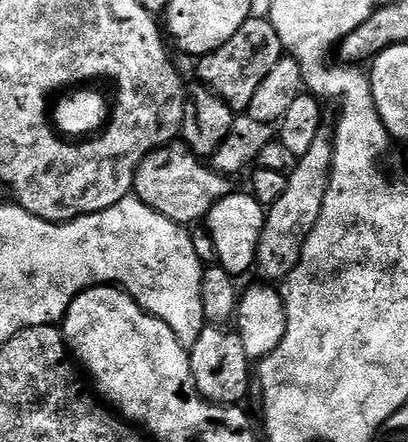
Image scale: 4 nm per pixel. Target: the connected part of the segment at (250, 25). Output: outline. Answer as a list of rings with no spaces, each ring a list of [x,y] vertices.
[[[250,17],[218,49],[214,49],[208,55],[199,56],[196,67],[195,78],[209,87],[226,105],[230,105],[233,113],[247,112],[250,101],[254,98],[255,91],[262,86],[262,81],[266,81],[266,76],[274,70],[274,65],[278,65],[280,59],[285,58],[286,52],[278,33],[274,33],[274,25],[267,17]]]

